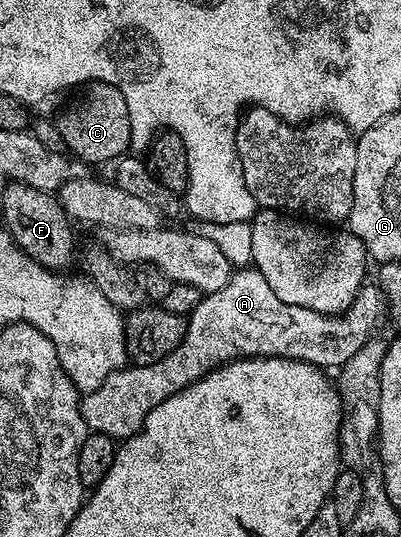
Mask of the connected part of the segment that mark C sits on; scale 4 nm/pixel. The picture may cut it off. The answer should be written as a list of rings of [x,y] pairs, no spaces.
[[[91,81],[84,86],[82,95],[78,101],[73,101],[61,113],[61,118],[56,118],[55,124],[59,133],[66,141],[68,152],[76,160],[88,163],[90,166],[101,165],[104,161],[116,162],[122,155],[130,152],[129,140],[131,139],[131,115],[127,111],[127,99],[123,99],[119,87],[111,87],[111,83]]]

